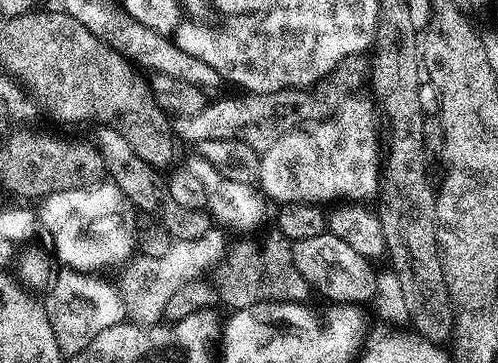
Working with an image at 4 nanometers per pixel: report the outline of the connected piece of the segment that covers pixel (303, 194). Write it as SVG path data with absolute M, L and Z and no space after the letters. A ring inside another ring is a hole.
M365 99L361 103L361 119L356 119L353 116L353 109L349 106L348 102L342 102L339 104L334 117L328 117L318 125L319 127L309 127L313 125L299 125L294 130L286 131L280 137L279 140L269 143L268 148L262 151L259 156L259 178L257 180L258 186L262 193L267 196L268 200L276 202L276 204L282 205L285 203L313 203L316 205L328 205L327 203L339 203L346 201L349 203L363 203L367 198L373 196L374 198L380 190L381 184L381 135L379 139L379 119L381 123L381 111L374 102L372 104L369 100Z

